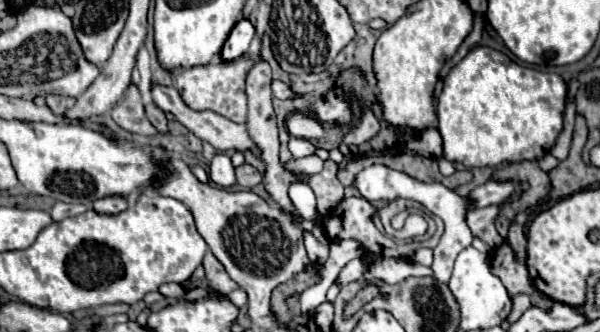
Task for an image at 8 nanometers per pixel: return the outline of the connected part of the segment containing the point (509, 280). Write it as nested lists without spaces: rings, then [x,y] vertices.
[[[502,243],[492,251],[491,271],[502,279],[510,297],[518,293],[532,293],[534,285],[530,283],[524,263],[516,261],[516,255],[508,243]]]

